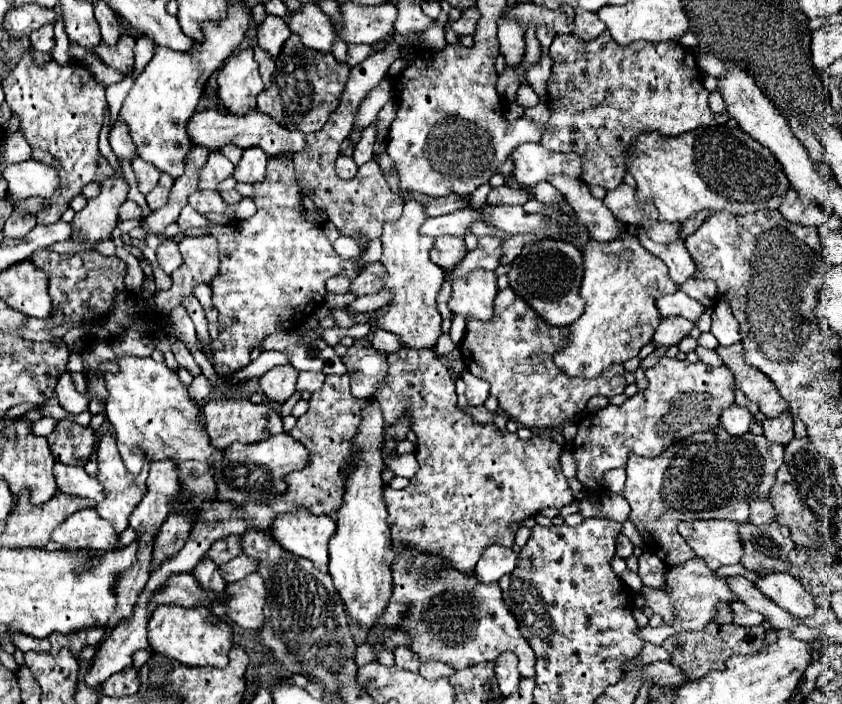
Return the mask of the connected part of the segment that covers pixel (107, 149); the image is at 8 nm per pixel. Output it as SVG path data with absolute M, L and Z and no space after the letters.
M108 109L106 111L105 117L104 117L104 124L103 128L99 135L99 150L100 153L109 161L109 163L112 165L112 167L115 169L115 178L123 178L123 174L120 169L119 161L116 158L113 150L111 149L110 143L109 143L109 125L110 125L110 110Z

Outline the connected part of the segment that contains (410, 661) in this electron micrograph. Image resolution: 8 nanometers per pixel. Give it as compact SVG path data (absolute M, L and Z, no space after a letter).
M396 646L394 648L394 658L396 658L396 666L410 670L410 672L418 672L418 656L408 648L408 646Z

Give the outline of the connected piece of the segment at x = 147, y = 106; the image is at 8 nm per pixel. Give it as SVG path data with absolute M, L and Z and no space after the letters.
M234 2L228 6L224 24L204 24L204 42L194 44L190 52L174 52L170 48L154 46L154 56L136 78L128 98L122 104L120 118L130 130L130 138L138 148L138 156L172 178L182 176L186 156L192 148L186 126L202 96L202 86L210 74L236 50L248 30L250 8Z

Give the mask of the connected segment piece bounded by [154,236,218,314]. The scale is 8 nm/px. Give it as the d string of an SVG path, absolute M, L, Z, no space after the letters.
M184 236L180 252L184 256L184 264L172 272L172 288L168 292L154 294L156 308L164 314L170 314L186 296L192 296L194 286L212 284L218 272L218 240L214 236Z

